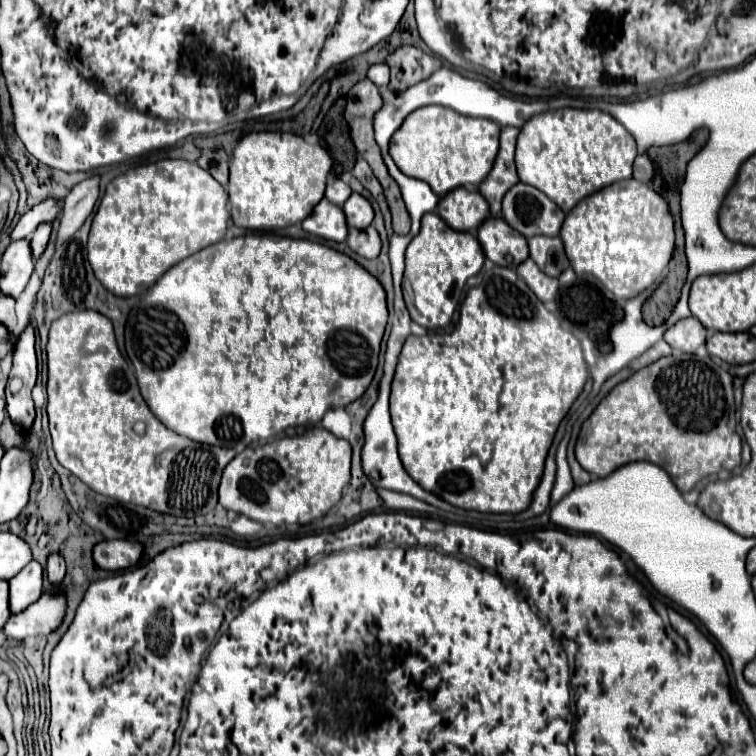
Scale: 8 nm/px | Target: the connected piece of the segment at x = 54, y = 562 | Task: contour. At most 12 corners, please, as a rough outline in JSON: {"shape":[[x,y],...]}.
{"shape":[[61,554],[47,558],[47,576],[51,584],[61,584],[65,560]]}

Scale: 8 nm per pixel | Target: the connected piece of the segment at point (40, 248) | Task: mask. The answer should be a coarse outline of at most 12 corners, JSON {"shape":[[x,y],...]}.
{"shape":[[51,224],[37,226],[31,238],[35,260],[45,252]]}

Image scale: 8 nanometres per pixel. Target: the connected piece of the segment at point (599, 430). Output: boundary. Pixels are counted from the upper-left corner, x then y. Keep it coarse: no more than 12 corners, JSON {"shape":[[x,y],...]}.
{"shape":[[671,354],[579,432],[593,476],[645,460],[689,492],[741,464],[733,378]]}

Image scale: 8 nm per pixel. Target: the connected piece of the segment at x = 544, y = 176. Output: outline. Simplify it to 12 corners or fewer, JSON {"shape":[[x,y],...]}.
{"shape":[[599,110],[533,116],[523,184],[565,214],[633,176],[633,136]]}

